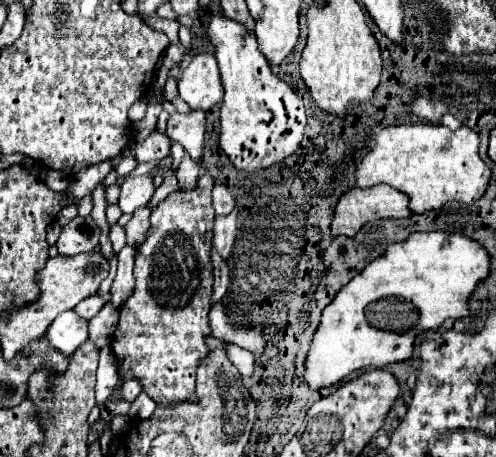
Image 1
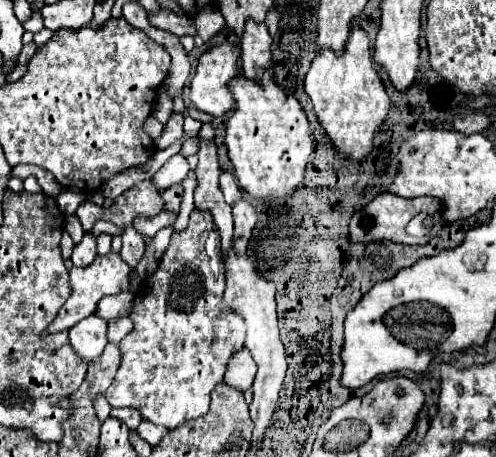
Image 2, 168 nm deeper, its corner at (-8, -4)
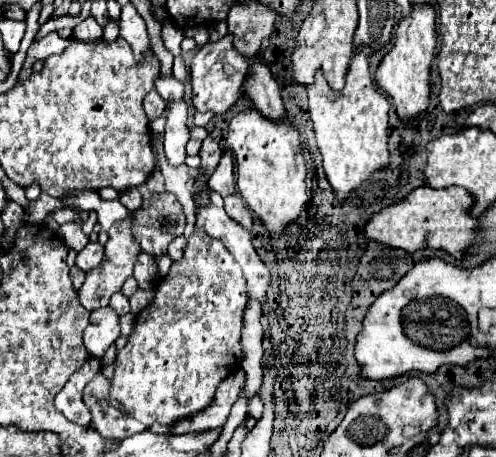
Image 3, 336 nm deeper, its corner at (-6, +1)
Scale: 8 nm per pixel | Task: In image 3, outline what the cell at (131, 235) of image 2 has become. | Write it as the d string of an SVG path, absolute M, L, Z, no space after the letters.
M140 252L136 266L134 266L134 278L138 280L138 286L144 290L150 290L156 286L158 282L158 270L156 270L156 260L152 260L154 256Z

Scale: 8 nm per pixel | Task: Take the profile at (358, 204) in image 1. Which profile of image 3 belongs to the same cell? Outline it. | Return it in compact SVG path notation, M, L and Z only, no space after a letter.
M458 186L434 190L434 188L416 188L412 190L404 200L394 202L380 212L372 214L368 224L364 226L364 236L368 240L402 248L410 254L422 248L434 248L434 250L446 250L454 258L460 258L468 246L472 246L474 240L474 228L476 220L468 216L468 208L472 204L472 196Z

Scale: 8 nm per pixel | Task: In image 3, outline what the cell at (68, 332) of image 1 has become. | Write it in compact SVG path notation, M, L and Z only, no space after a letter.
M110 306L98 308L90 314L90 324L84 330L84 346L90 356L104 356L106 348L110 348L110 344L114 344L118 336L118 314Z

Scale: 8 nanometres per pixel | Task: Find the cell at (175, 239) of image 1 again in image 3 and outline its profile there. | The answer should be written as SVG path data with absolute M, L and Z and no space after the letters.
M196 226L192 236L188 238L182 260L172 262L170 272L160 278L156 286L154 300L136 316L134 330L114 362L110 396L118 400L130 416L146 426L174 426L208 408L214 400L216 386L228 374L240 368L240 330L246 304L246 280L236 260L226 252L224 244L218 238L208 236L204 228Z

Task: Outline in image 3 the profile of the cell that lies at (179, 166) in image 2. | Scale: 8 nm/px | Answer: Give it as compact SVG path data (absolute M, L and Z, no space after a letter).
M170 104L166 108L166 132L164 132L164 154L170 166L180 166L186 160L186 142L188 126L186 126L186 104Z

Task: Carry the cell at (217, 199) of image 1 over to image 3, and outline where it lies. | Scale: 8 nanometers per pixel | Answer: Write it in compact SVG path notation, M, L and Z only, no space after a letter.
M224 152L224 154L222 154L222 160L220 160L218 168L216 168L214 174L210 176L210 188L212 188L214 192L218 192L222 198L236 192L234 162L232 162L230 152Z

